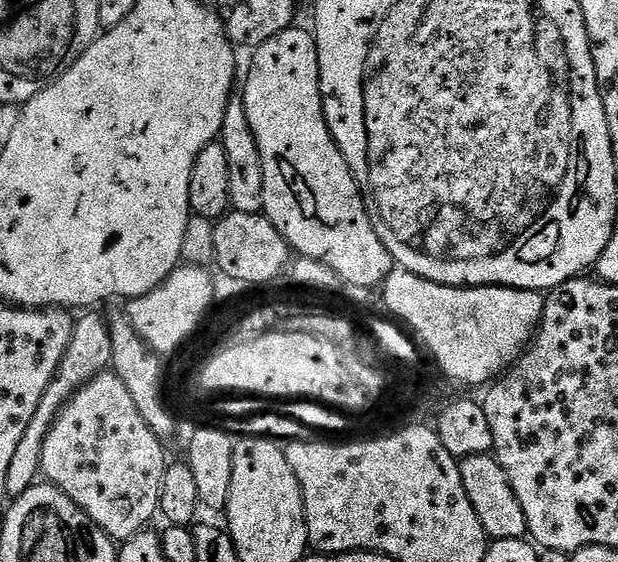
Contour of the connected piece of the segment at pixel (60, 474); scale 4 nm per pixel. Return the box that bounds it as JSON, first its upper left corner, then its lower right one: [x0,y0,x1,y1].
[40,373,166,541]

